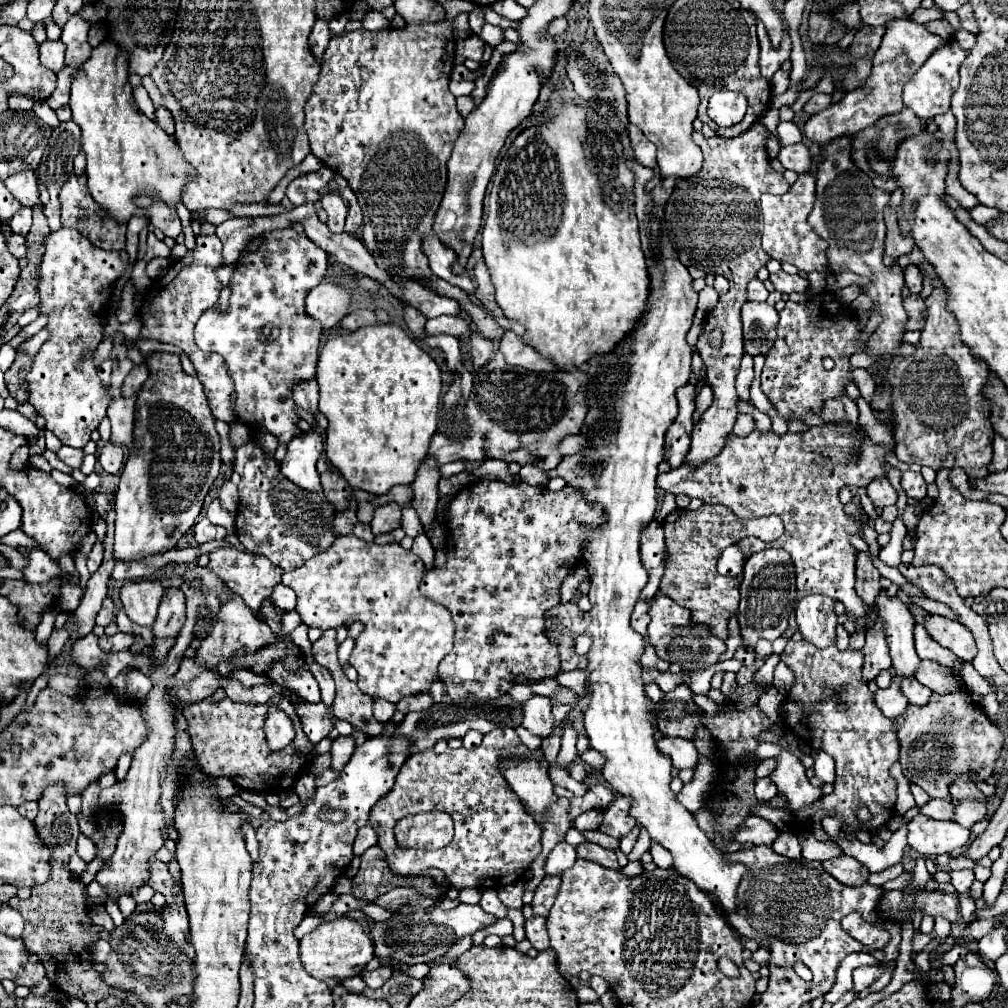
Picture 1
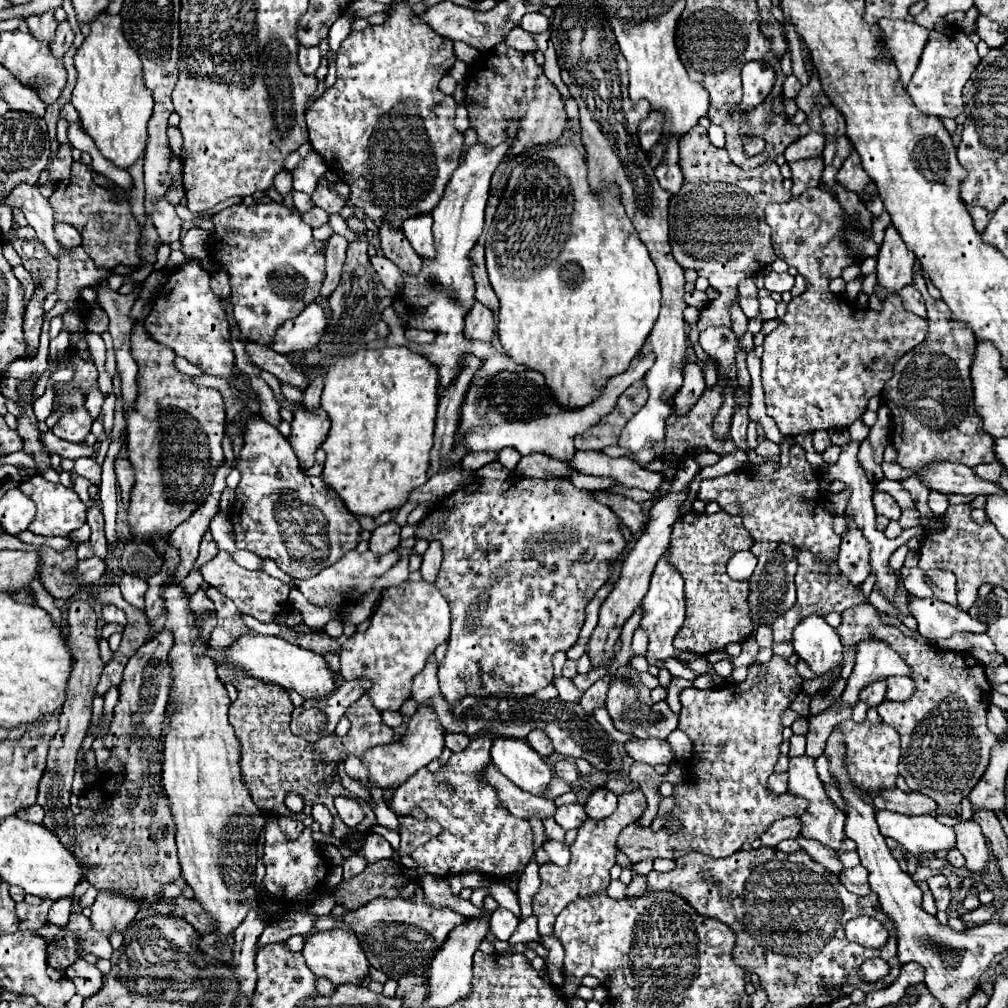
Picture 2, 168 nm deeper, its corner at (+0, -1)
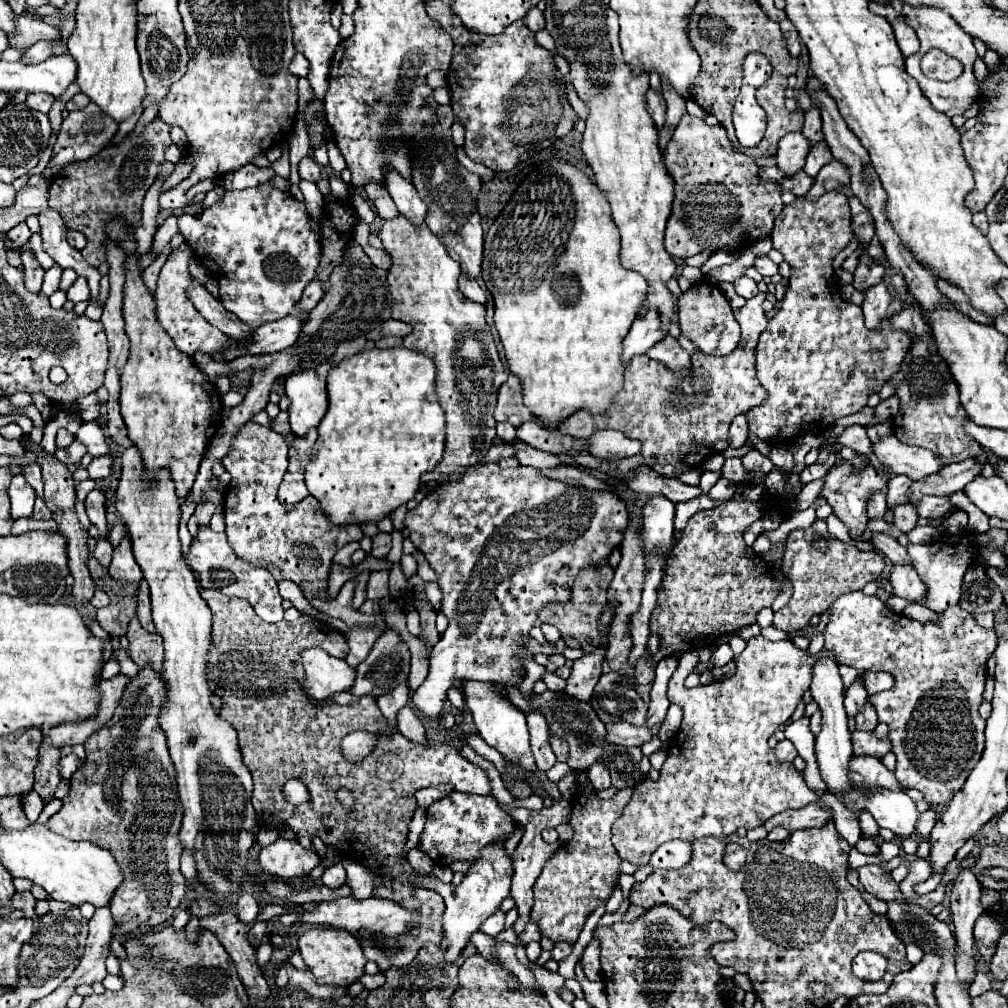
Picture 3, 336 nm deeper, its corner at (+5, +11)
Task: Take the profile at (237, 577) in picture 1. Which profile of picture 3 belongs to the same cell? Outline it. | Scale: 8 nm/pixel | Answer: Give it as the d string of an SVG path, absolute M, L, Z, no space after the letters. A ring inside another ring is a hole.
M210 528L198 530L198 536L194 538L190 552L188 552L188 564L192 566L192 570L196 570L200 574L202 588L218 588L220 592L224 592L228 596L246 598L252 604L254 612L266 622L280 622L284 618L282 596L278 594L276 580L264 568L254 568L252 564L238 560L238 556L234 556L234 550L230 548L224 532L214 532Z

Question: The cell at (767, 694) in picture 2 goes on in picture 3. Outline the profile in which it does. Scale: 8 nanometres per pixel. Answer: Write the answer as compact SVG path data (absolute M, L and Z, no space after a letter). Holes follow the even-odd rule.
M756 636L750 638L744 652L734 658L734 676L706 686L698 684L696 688L686 688L684 680L699 662L696 651L683 654L668 684L668 700L684 710L684 718L676 734L676 746L674 740L670 742L668 758L660 770L660 780L640 782L622 816L612 824L612 844L618 856L634 866L648 864L650 854L668 840L678 838L694 842L704 836L728 838L742 826L746 830L756 828L786 808L804 808L816 800L816 794L806 786L802 774L792 764L776 762L774 750L768 748L768 738L780 724L788 722L800 704L802 694L808 690L816 656L808 656L804 650L798 650L790 640L770 642L764 636Z

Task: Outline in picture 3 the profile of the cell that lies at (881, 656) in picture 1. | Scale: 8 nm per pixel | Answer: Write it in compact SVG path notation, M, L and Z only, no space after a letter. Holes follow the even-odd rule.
M866 700L862 712L858 712L858 716L856 716L856 726L862 730L874 730L876 724L878 724L878 718L876 718L874 706L870 704L870 700Z

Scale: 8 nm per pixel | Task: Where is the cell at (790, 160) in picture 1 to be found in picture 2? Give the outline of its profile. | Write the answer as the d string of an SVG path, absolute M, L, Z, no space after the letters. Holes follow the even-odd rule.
M811 158L811 160L799 160L789 164L793 170L793 186L791 194L793 198L801 196L807 188L813 188L821 182L821 172L823 172L823 158Z

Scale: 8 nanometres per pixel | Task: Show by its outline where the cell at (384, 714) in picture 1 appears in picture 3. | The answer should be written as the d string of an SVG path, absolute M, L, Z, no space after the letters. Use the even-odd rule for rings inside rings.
M404 706L402 710L398 710L398 714L396 714L396 722L398 722L398 730L400 730L406 738L410 738L412 742L418 742L418 744L426 744L424 726L422 726L420 718L416 716L414 708Z

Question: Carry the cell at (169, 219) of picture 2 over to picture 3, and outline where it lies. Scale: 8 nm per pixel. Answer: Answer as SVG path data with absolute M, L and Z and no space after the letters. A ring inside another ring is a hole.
M260 184L246 190L230 190L222 196L220 202L206 208L200 216L178 216L178 228L196 252L198 260L210 272L216 272L220 302L224 308L250 324L254 330L266 320L278 320L284 318L286 312L292 312L302 298L306 284L316 276L320 266L320 236L312 234L310 230L306 206L288 192L280 192L270 184Z

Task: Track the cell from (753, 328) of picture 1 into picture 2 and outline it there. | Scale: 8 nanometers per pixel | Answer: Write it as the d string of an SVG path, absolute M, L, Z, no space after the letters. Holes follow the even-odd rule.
M739 298L739 304L747 318L757 318L759 316L759 300L757 298Z

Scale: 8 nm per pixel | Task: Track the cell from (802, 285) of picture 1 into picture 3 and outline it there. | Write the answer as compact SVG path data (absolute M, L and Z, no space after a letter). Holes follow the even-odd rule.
M758 256L754 260L754 268L764 276L764 278L770 278L774 274L778 274L778 264L774 264L768 256Z

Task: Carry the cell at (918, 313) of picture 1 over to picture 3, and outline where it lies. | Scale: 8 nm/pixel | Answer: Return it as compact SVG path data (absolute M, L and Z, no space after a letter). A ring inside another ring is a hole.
M836 190L822 194L814 202L796 198L792 204L782 208L778 220L774 222L770 238L774 248L782 252L784 260L790 264L792 276L780 312L768 322L768 328L760 334L756 348L756 376L768 392L768 400L748 412L748 424L750 434L756 434L760 440L782 442L808 432L822 434L834 424L834 420L862 410L868 394L880 392L884 382L898 372L900 362L912 344L910 334L894 330L890 318L880 320L880 326L874 330L866 328L862 308L842 300L838 284L834 282L832 260L850 244L852 236L848 198Z

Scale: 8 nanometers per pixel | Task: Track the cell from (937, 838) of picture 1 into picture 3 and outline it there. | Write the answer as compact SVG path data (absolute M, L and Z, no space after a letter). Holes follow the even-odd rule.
M856 788L850 794L850 800L856 802L854 808L870 810L878 826L892 830L896 836L908 838L916 832L920 812L916 808L916 802L906 792L874 790L872 794L866 796L860 788Z

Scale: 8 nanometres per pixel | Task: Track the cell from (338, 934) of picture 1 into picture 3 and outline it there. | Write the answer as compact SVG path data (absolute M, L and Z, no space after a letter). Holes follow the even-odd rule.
M314 926L300 934L298 938L298 950L310 968L310 972L316 976L320 984L338 984L338 986L350 986L364 974L366 958L362 954L360 942L342 928L330 928L330 926Z

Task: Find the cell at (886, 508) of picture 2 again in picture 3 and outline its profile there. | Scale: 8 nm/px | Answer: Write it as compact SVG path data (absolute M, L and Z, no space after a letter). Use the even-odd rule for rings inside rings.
M910 502L906 504L898 504L892 508L892 514L894 514L894 526L900 530L900 532L910 532L918 520L918 514L914 510L914 506Z

